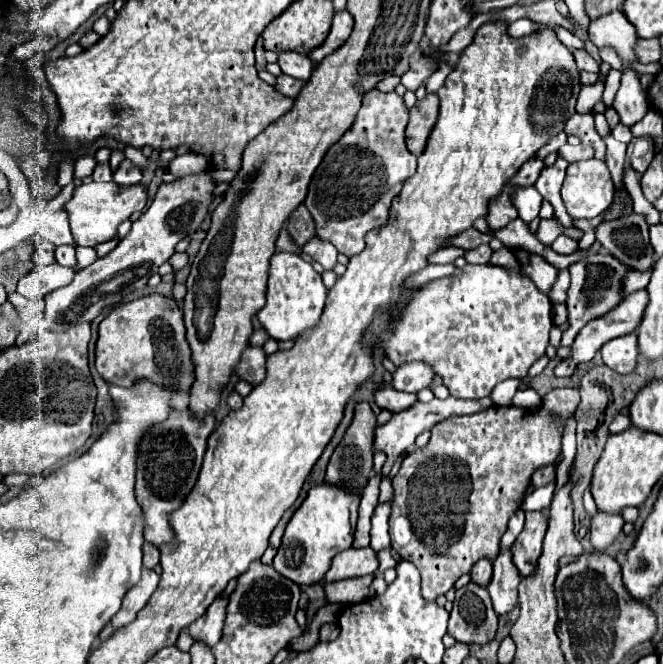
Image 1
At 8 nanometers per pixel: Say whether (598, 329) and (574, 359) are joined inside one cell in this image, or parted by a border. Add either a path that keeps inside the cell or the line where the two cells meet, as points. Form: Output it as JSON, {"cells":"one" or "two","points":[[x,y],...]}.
{"cells":"one","points":[[589,341]]}

